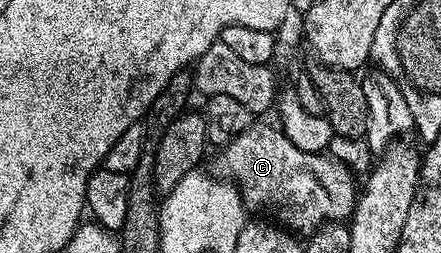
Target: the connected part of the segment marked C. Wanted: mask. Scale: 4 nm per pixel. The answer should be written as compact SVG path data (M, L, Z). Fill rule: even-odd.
M266 121L255 122L248 129L244 129L244 133L240 133L231 143L225 144L221 148L222 155L214 159L213 170L221 173L238 188L247 212L259 211L262 214L259 216L302 237L313 235L324 221L349 220L354 214L360 194L359 188L354 188L353 173L340 160L333 159L330 153L296 149L296 145L292 145L292 141L288 141L288 137L277 126L269 127L262 122Z

